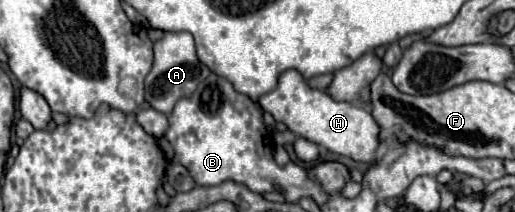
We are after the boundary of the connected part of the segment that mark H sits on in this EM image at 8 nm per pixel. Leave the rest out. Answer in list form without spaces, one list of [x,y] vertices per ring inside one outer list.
[[[295,70],[283,72],[279,76],[277,88],[271,90],[269,94],[263,94],[259,98],[259,104],[277,122],[283,122],[297,138],[305,138],[331,152],[349,156],[359,162],[375,160],[375,150],[379,146],[379,140],[377,140],[379,126],[373,120],[371,112],[365,108],[353,106],[349,102],[337,102],[325,90],[311,88],[305,82],[305,78]]]

